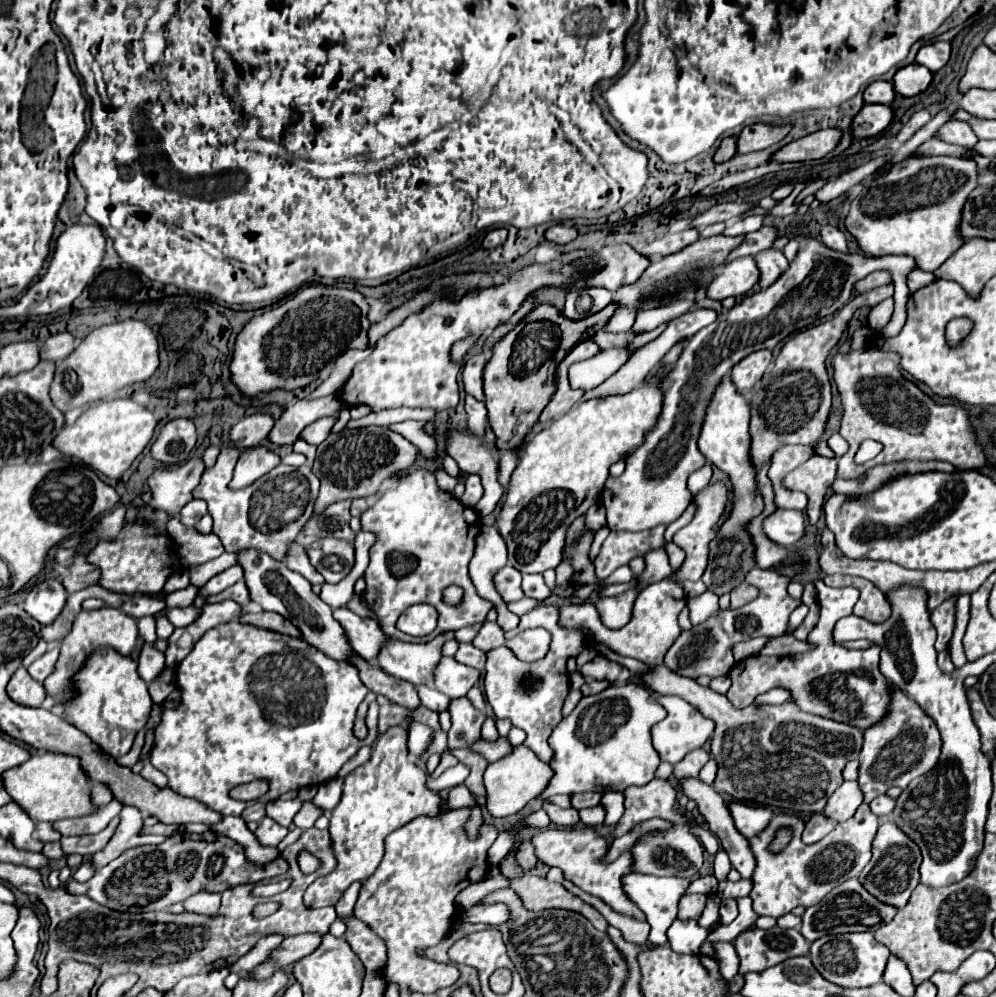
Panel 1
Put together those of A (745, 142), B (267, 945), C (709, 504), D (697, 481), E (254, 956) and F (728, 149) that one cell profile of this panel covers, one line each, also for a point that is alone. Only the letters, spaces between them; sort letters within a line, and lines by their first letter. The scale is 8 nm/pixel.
A
B E
C
D
F

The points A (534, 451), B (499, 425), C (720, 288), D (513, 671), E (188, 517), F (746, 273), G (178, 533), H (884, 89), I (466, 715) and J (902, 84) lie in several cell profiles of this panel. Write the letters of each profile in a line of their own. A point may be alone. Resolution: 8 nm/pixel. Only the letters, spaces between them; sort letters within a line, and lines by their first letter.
A
B
C F
D
E
G
H
I
J

